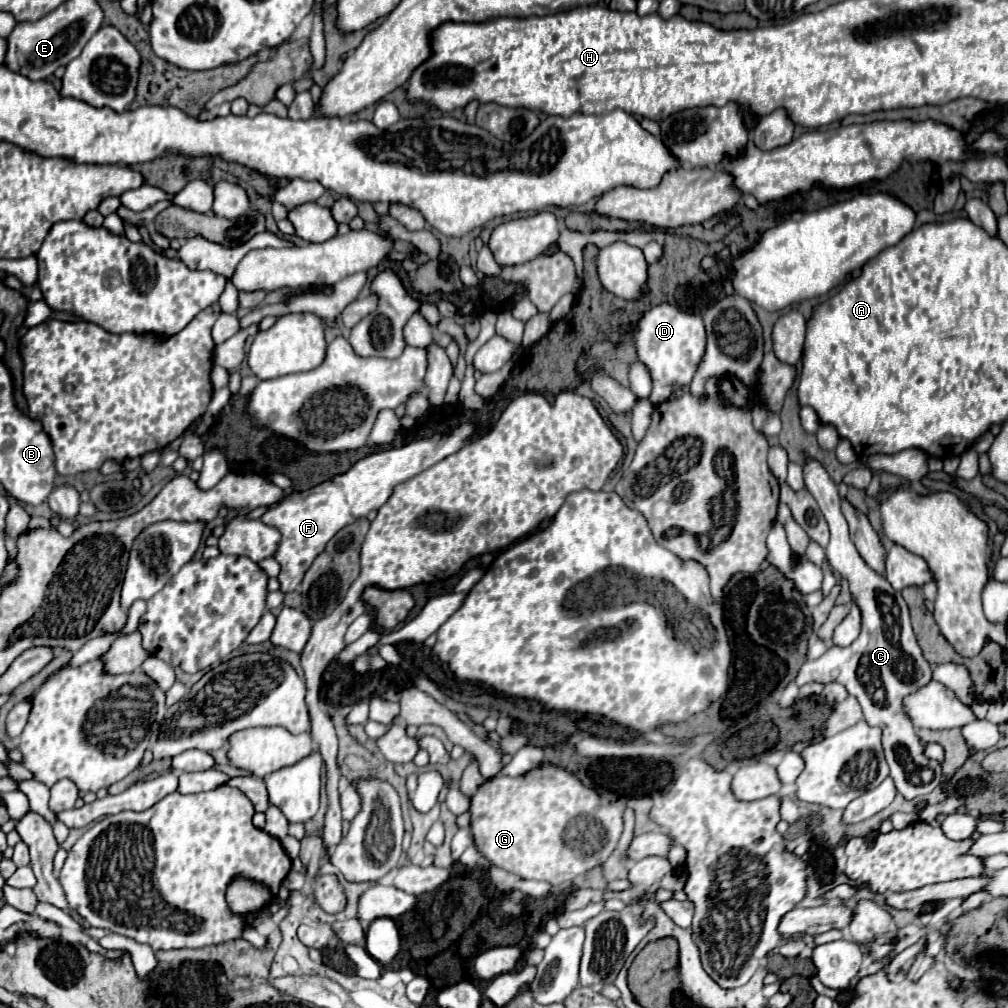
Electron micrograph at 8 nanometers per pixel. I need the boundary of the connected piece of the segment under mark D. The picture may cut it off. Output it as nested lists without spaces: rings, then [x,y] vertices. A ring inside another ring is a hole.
[[[660,303],[640,317],[638,325],[632,331],[632,341],[636,345],[640,361],[650,367],[652,383],[654,383],[650,399],[656,405],[668,399],[670,391],[666,391],[666,385],[686,385],[692,381],[704,357],[706,331],[704,331],[702,317],[684,313],[678,307],[672,307],[668,303]]]

